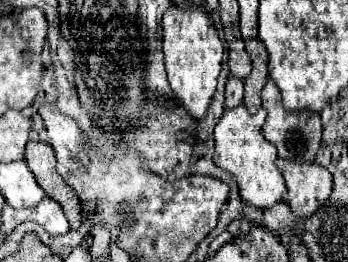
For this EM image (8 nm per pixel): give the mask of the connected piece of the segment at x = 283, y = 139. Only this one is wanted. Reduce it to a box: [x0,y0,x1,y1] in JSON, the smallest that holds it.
[262,79,322,163]

